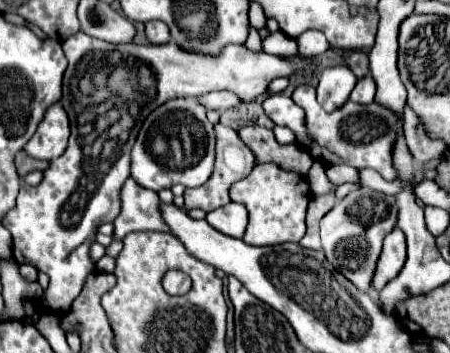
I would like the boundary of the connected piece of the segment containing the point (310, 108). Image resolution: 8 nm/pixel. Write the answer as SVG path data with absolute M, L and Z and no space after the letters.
M299 86L293 92L293 102L305 110L307 134L311 136L311 142L323 150L323 162L343 162L357 170L371 168L377 170L385 180L391 180L391 174L395 174L395 170L391 168L391 140L395 140L399 130L399 122L393 112L387 112L387 108L379 108L379 104L375 102L369 106L361 106L347 100L343 108L327 114L315 100L313 86Z

